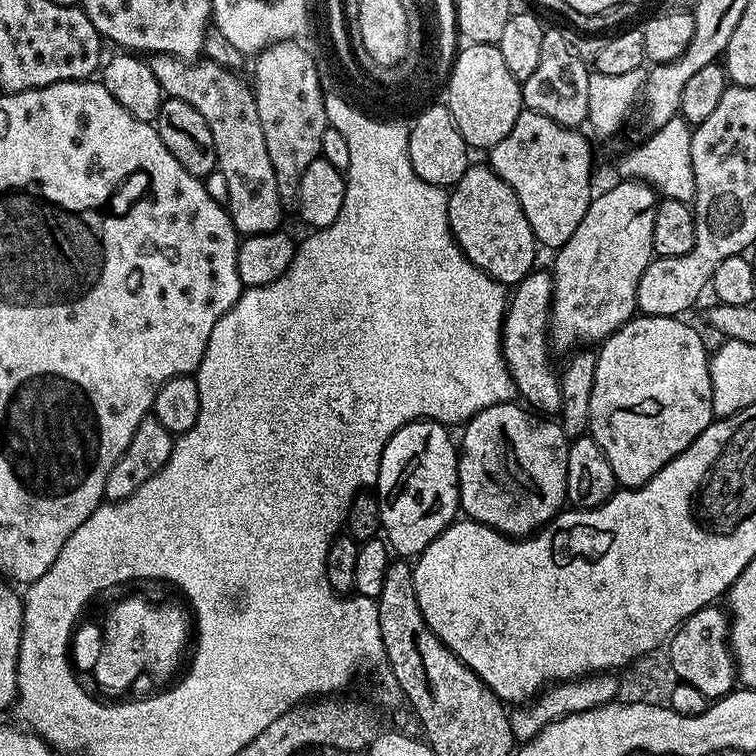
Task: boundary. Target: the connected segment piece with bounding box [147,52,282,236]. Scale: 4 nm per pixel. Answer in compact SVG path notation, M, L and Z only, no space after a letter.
M158 52L149 55L147 62L165 94L174 100L190 102L190 106L194 106L194 110L206 118L206 126L210 126L210 134L214 134L217 169L226 174L226 207L237 233L257 236L277 231L281 227L282 201L278 194L278 182L274 182L270 154L266 154L262 122L258 122L256 94L249 81L247 84L233 69L205 58L189 62L181 60L179 56Z

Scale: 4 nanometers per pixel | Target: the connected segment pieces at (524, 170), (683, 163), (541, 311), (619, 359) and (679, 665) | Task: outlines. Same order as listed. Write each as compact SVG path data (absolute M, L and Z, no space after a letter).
M522 110L518 114L518 122L514 122L514 127L510 129L510 134L506 134L506 138L502 138L502 142L498 142L490 150L492 171L501 176L514 190L526 218L533 226L568 224L567 227L573 229L578 226L578 222L582 222L588 209L588 202L594 195L592 148L582 133L583 131L567 128L546 118L546 114Z
M677 114L656 132L647 137L645 144L632 148L620 160L620 168L625 177L651 186L657 193L669 200L691 201L696 195L694 170L690 162L690 142L692 128L683 116Z
M533 271L511 289L502 329L504 361L508 363L508 373L512 376L519 399L537 413L556 414L560 410L562 394L557 373L552 373L552 364L548 361L552 277L547 271L540 271Z
M637 315L616 331L613 336L608 337L599 345L596 352L596 369L594 370L594 390L590 394L590 422L588 423L588 432L592 439L598 442L598 446L603 450L606 462L610 462L610 470L614 470L614 478L621 489L640 488L658 470L662 470L678 454L682 454L706 430L706 426L712 423L712 383L710 382L710 370L708 361L710 359L709 349L704 349L704 340L688 324L683 324L683 319L674 316L646 316Z
M709 606L690 614L672 633L666 644L675 677L696 688L709 700L728 695L736 684L735 660L730 649L730 620L716 606Z

